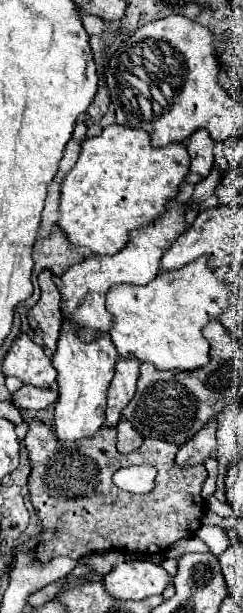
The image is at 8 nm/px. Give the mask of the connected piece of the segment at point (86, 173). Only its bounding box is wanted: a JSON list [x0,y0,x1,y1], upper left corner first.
[56,124,190,256]

